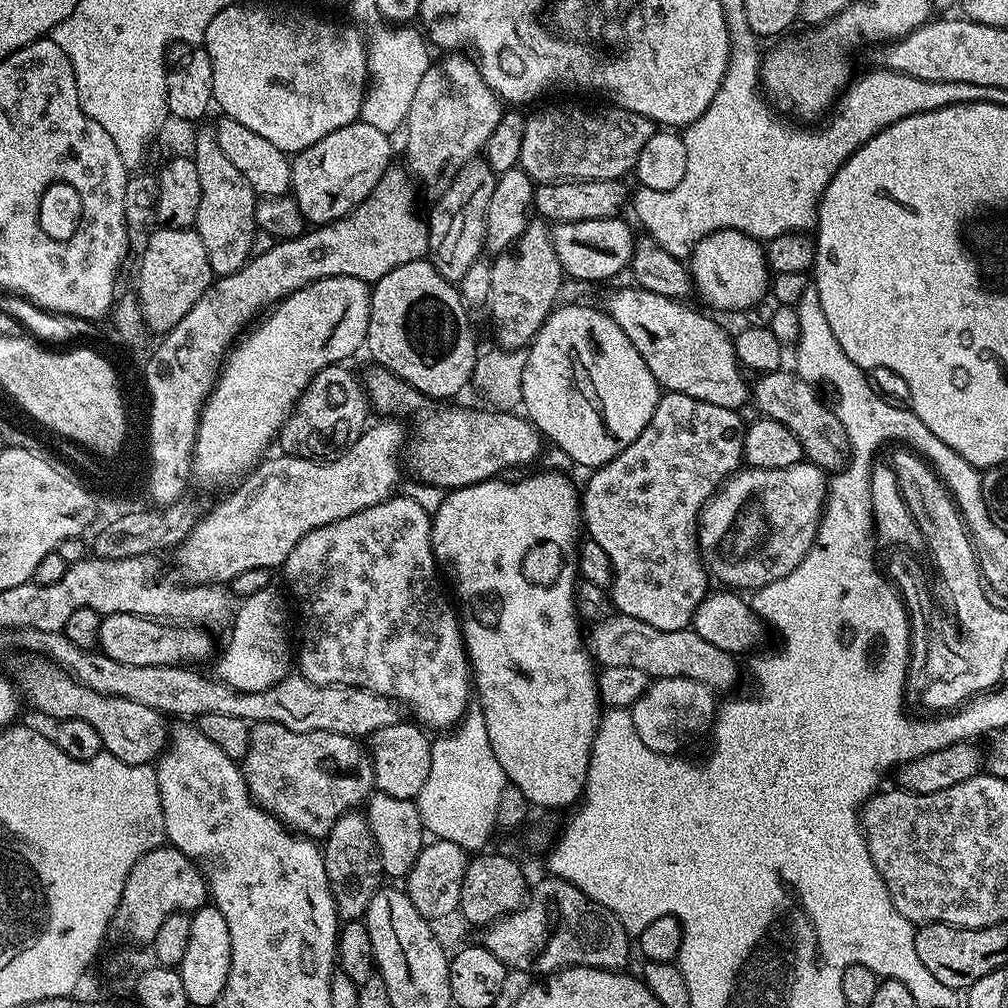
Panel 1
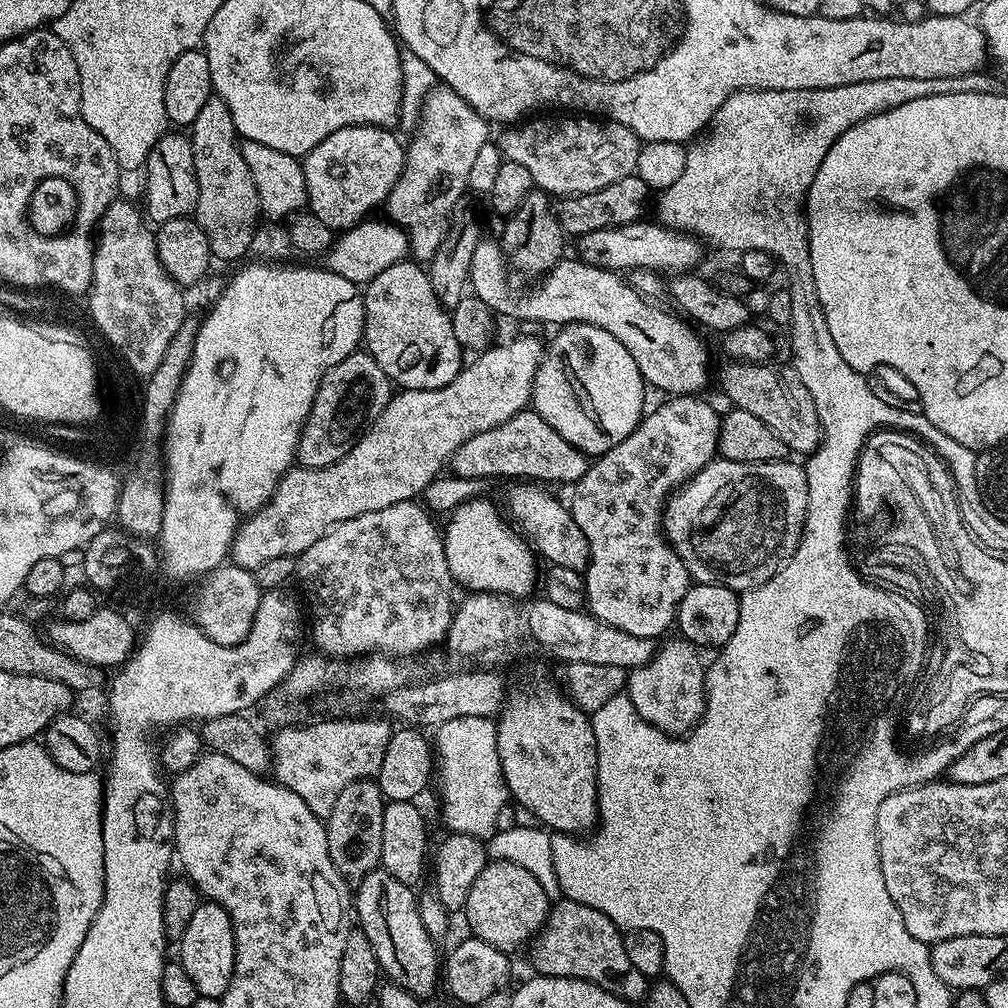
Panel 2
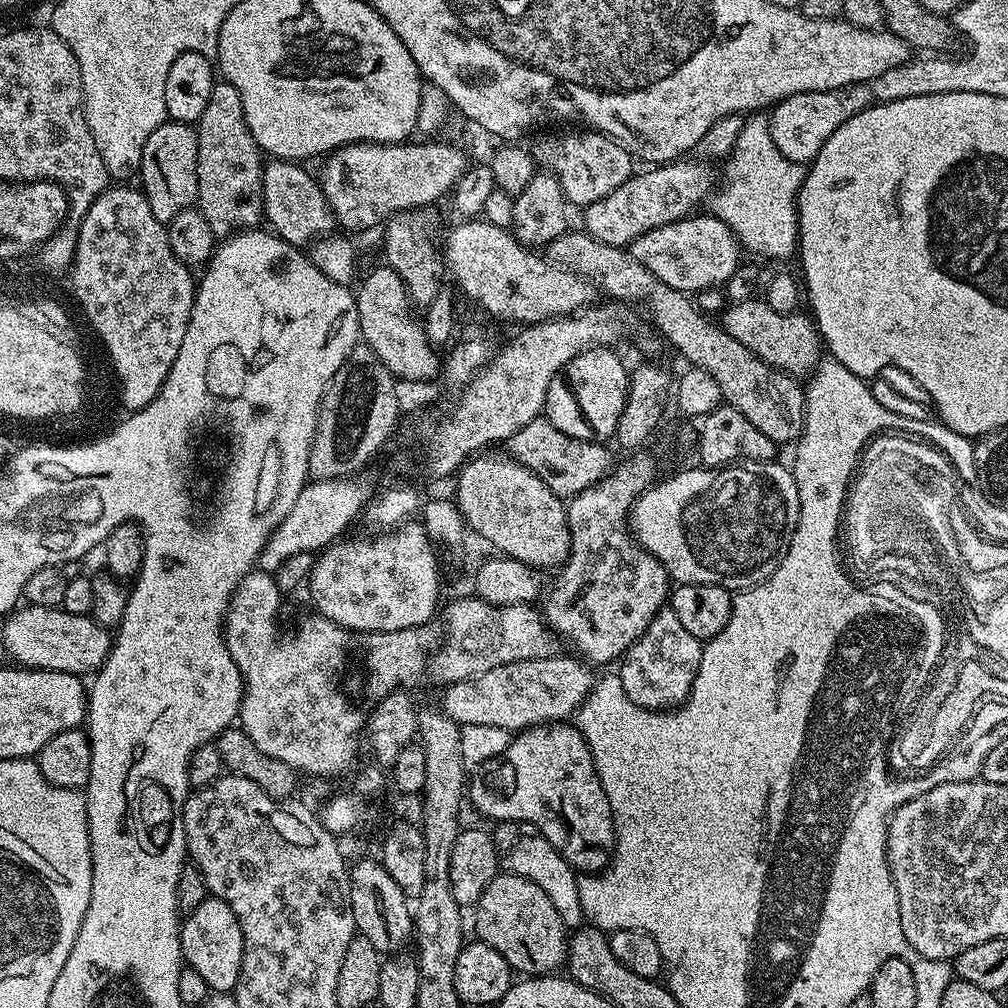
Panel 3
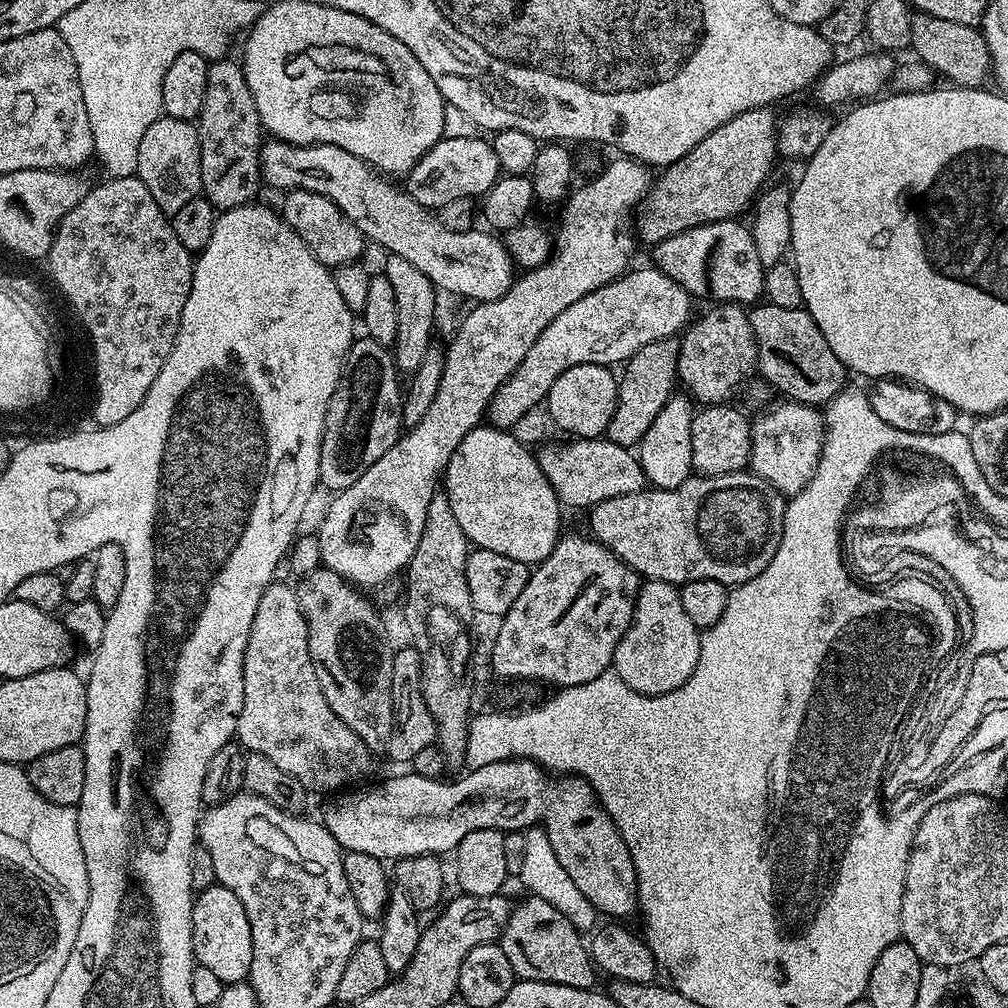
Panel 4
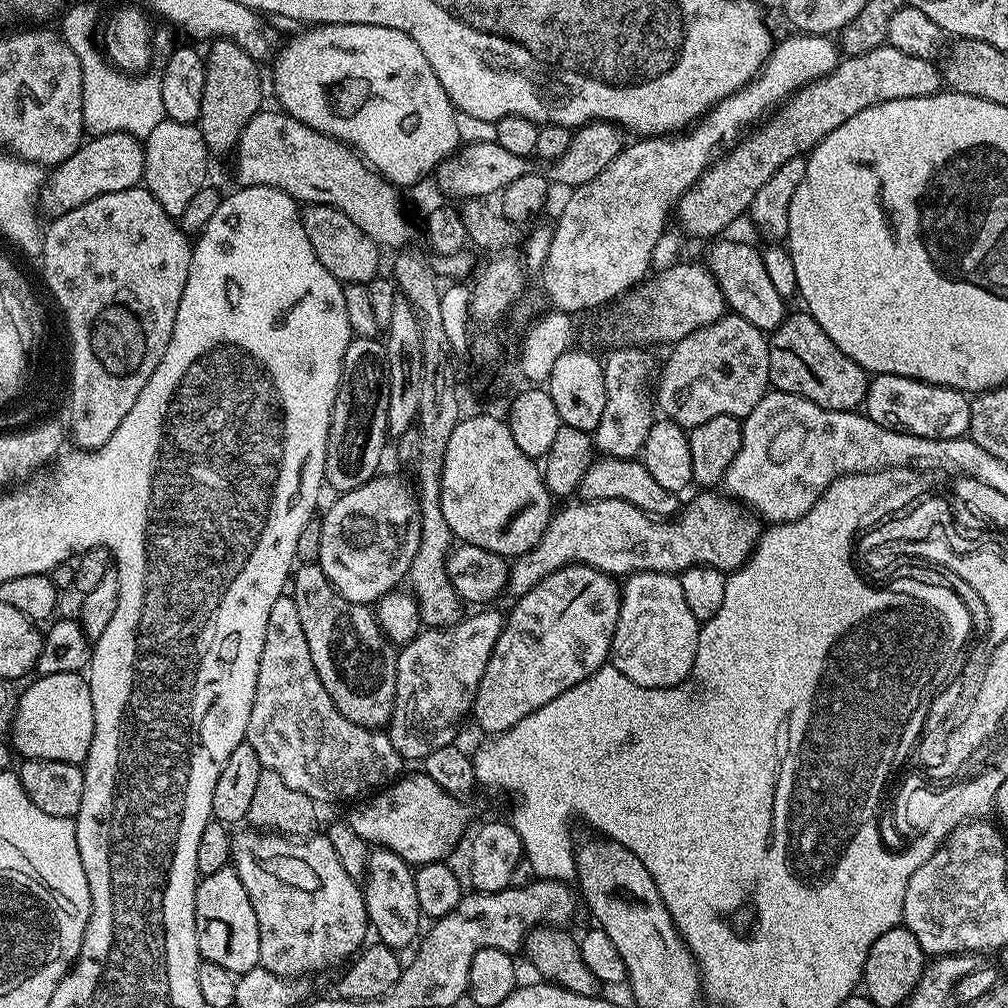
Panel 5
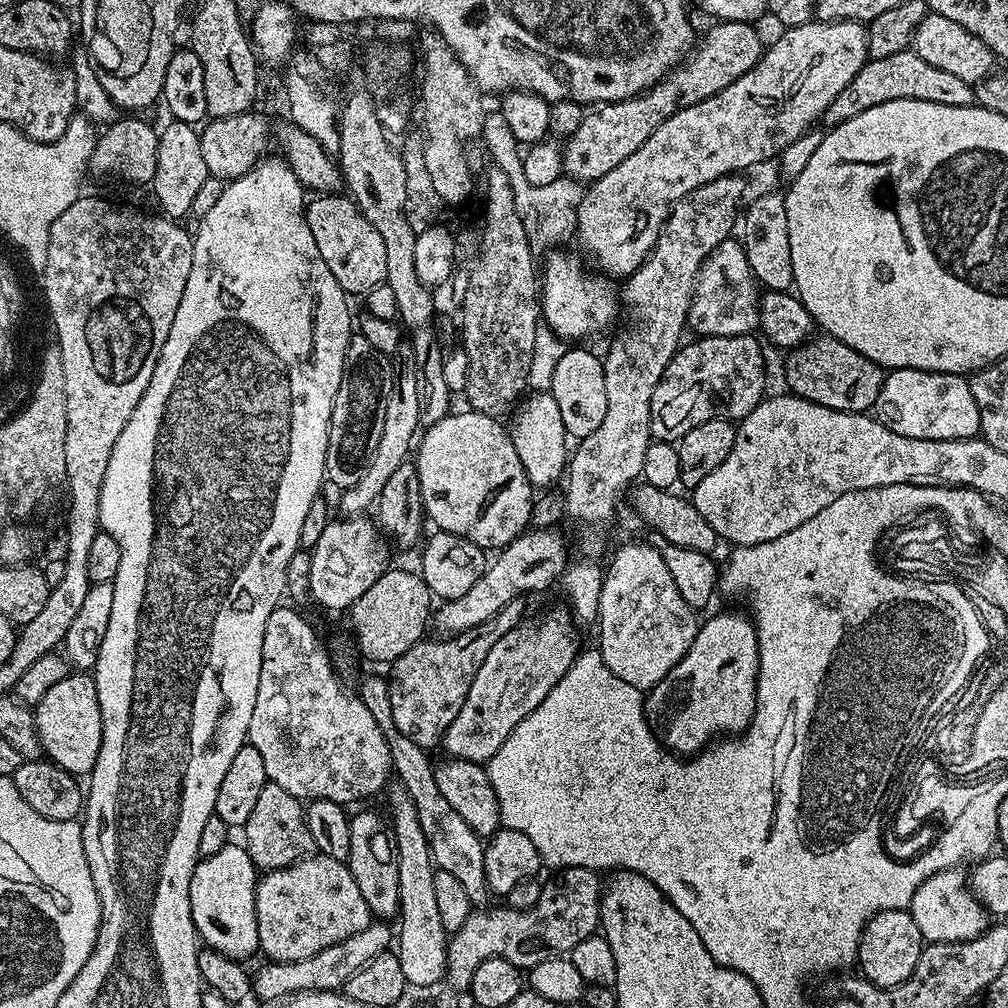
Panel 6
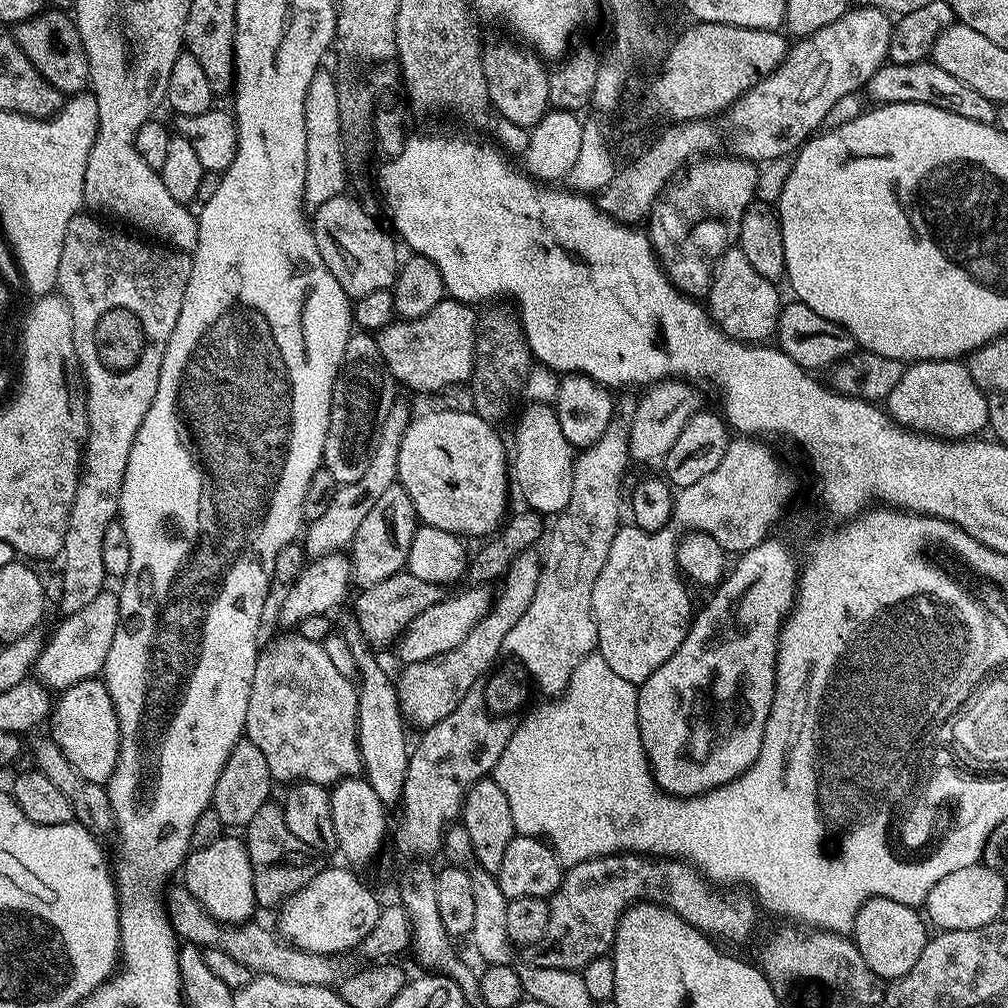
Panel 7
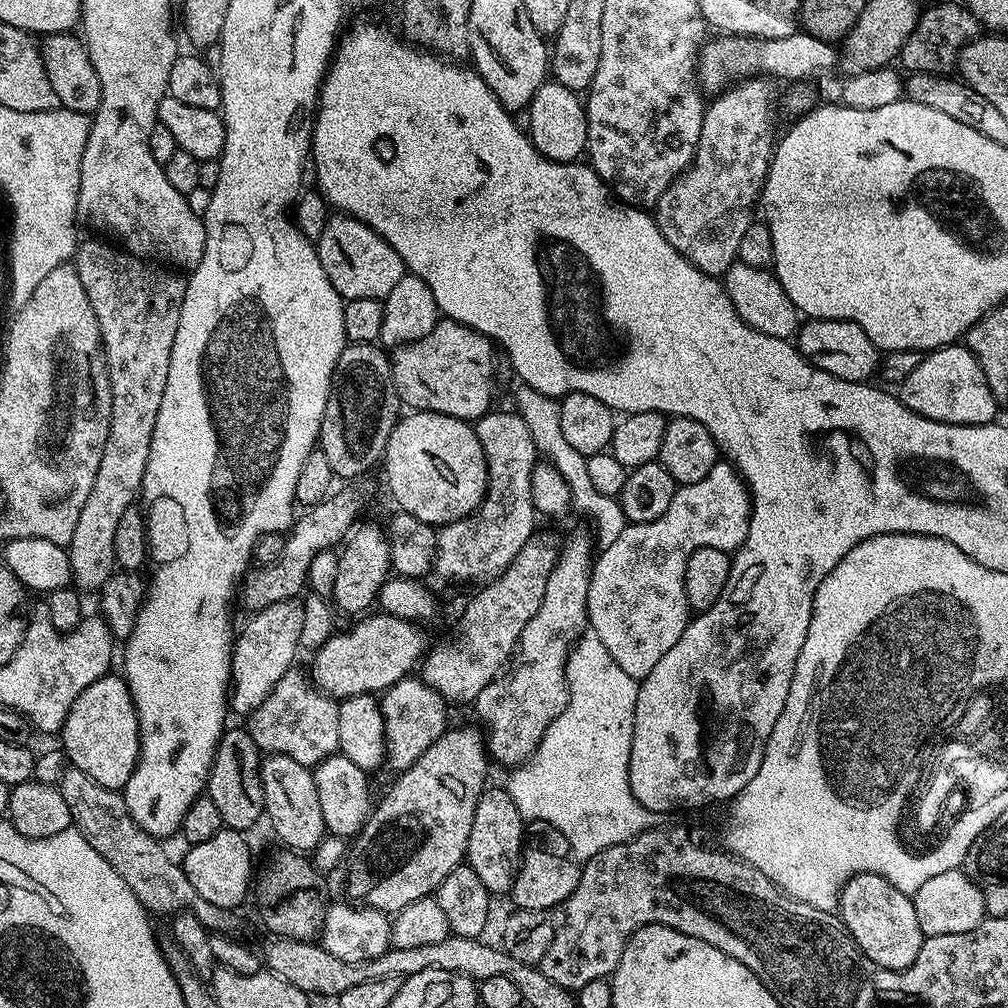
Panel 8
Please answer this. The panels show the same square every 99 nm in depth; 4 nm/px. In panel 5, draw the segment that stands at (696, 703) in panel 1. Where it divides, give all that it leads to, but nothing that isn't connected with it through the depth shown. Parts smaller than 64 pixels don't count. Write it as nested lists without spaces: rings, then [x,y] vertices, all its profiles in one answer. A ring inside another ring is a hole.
[[[667,572],[631,573],[622,584],[610,663],[622,670],[630,682],[638,682],[638,686],[674,688],[683,685],[696,665],[700,625],[690,610],[678,606],[678,580],[675,575]]]

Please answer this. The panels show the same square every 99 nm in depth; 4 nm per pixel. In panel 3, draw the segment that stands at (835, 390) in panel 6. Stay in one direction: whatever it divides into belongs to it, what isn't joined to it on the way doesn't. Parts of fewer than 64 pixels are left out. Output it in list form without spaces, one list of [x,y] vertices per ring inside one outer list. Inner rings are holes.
[[[764,298],[729,303],[726,308],[722,319],[724,332],[742,342],[762,362],[797,378],[807,378],[816,371],[822,359],[822,337],[811,315],[803,316],[800,310],[778,313]]]

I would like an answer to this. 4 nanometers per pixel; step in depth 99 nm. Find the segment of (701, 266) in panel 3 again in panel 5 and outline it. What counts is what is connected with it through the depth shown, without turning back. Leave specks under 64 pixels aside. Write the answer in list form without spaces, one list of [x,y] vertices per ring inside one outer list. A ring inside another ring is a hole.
[[[720,238],[713,243],[717,244],[709,250],[706,266],[723,290],[727,307],[735,315],[746,318],[746,322],[758,326],[765,334],[771,334],[784,320],[786,299],[774,290],[759,247],[751,248],[748,244],[735,244],[732,240],[724,239],[728,238]]]

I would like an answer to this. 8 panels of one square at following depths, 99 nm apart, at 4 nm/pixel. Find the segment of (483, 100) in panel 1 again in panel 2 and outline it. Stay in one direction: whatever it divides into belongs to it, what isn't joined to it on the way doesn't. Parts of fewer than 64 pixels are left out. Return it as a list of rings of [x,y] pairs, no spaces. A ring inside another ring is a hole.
[[[447,86],[433,87],[424,97],[422,107],[424,109],[420,112],[420,129],[416,132],[416,141],[412,145],[410,143],[407,145],[404,173],[400,175],[400,181],[392,187],[386,201],[386,209],[388,208],[387,215],[392,222],[407,232],[411,255],[417,261],[431,262],[440,249],[444,237],[449,235],[452,210],[464,192],[469,191],[470,166],[474,166],[475,160],[478,159],[478,150],[482,150],[482,146],[489,143],[490,124],[480,111],[470,107],[453,88]]]

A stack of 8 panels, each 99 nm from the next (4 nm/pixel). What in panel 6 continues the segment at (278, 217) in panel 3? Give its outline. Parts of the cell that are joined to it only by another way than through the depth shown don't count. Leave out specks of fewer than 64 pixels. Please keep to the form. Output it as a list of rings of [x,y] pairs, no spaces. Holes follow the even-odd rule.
[[[320,194],[309,199],[306,204],[306,215],[310,234],[314,234],[314,242],[318,242],[318,251],[330,266],[330,274],[338,278],[338,282],[349,294],[366,294],[370,289],[387,281],[386,246],[382,242],[378,230],[366,222],[362,210],[347,194]]]

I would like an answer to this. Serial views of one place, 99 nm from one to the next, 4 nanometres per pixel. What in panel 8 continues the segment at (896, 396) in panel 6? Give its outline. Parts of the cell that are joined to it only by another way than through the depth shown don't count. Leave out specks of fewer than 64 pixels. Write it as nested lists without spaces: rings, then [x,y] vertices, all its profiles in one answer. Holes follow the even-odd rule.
[[[963,343],[946,344],[925,355],[914,366],[910,378],[898,385],[900,401],[922,418],[947,424],[990,424],[997,419],[998,402],[986,386],[986,374],[978,366],[976,355]]]

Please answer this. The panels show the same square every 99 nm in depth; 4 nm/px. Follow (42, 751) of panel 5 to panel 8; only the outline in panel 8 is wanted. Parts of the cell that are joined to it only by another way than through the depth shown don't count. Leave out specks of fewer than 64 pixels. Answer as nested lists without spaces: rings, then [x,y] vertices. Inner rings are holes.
[[[123,675],[98,678],[94,686],[86,686],[86,690],[74,698],[74,706],[70,706],[70,714],[66,714],[63,736],[62,749],[71,767],[90,774],[94,782],[107,788],[122,790],[126,782],[130,782],[130,774],[134,774],[140,760],[140,723]]]

